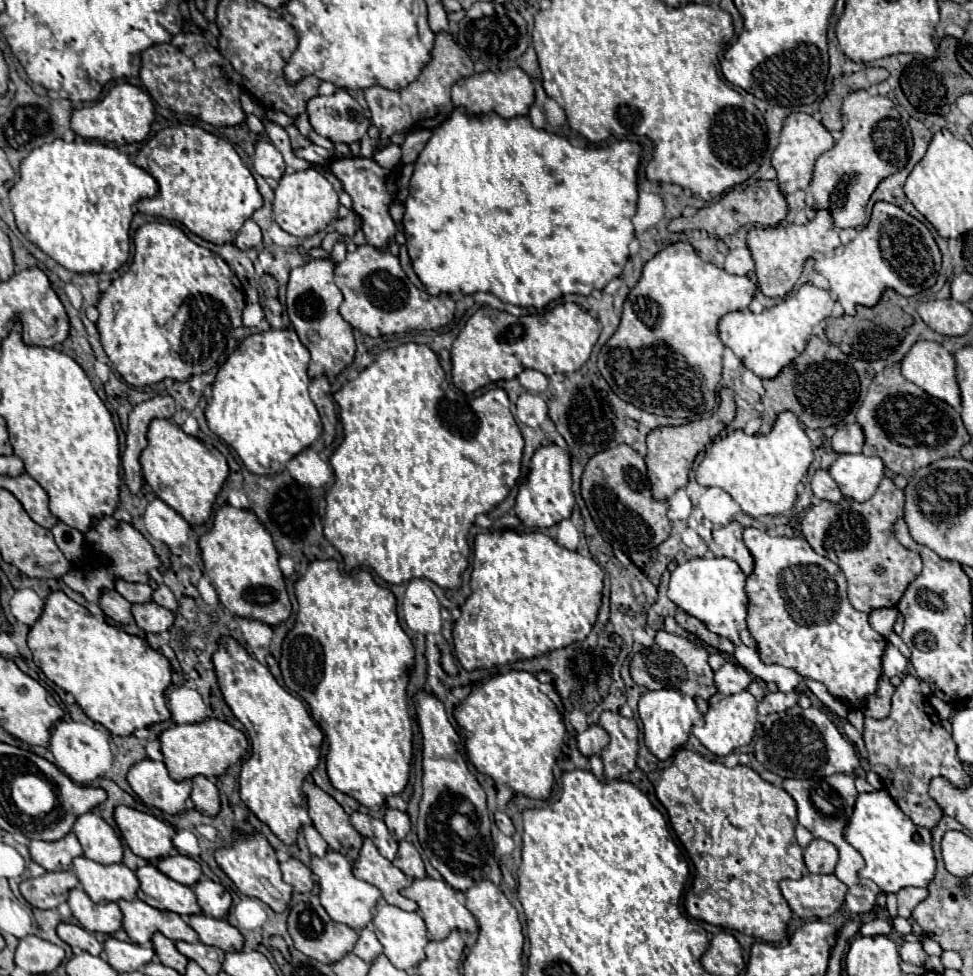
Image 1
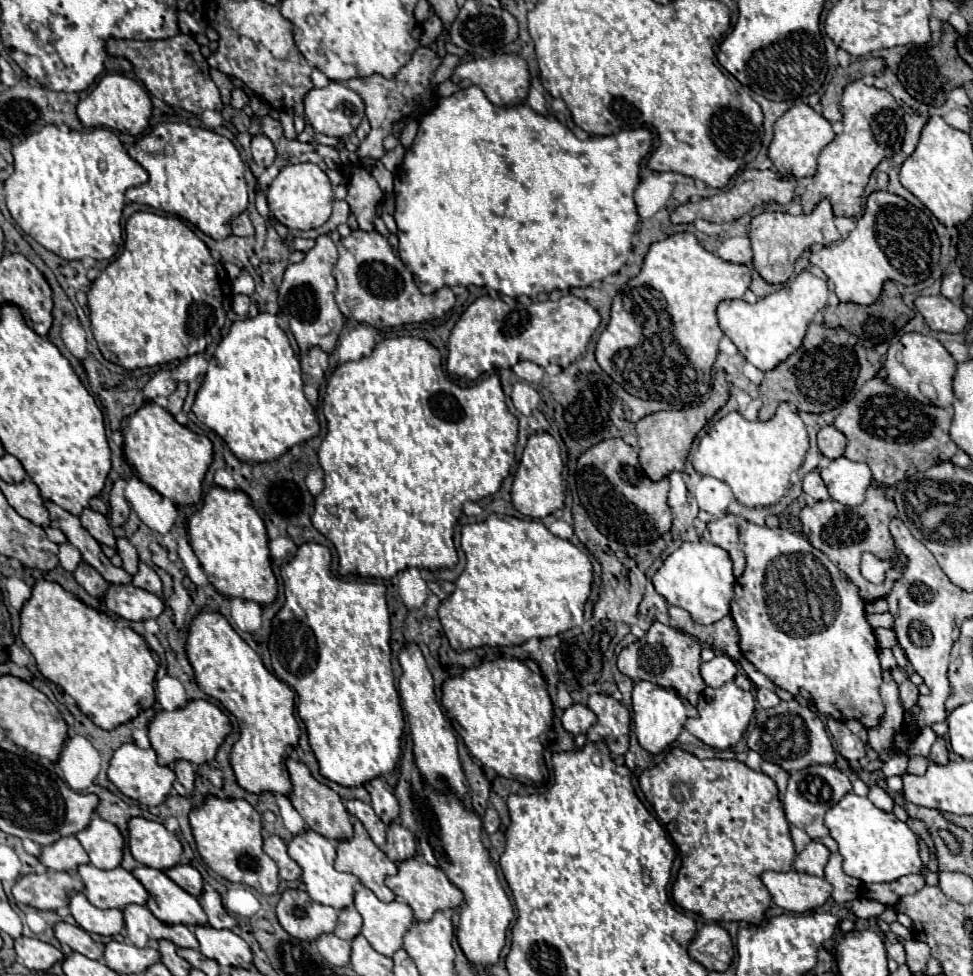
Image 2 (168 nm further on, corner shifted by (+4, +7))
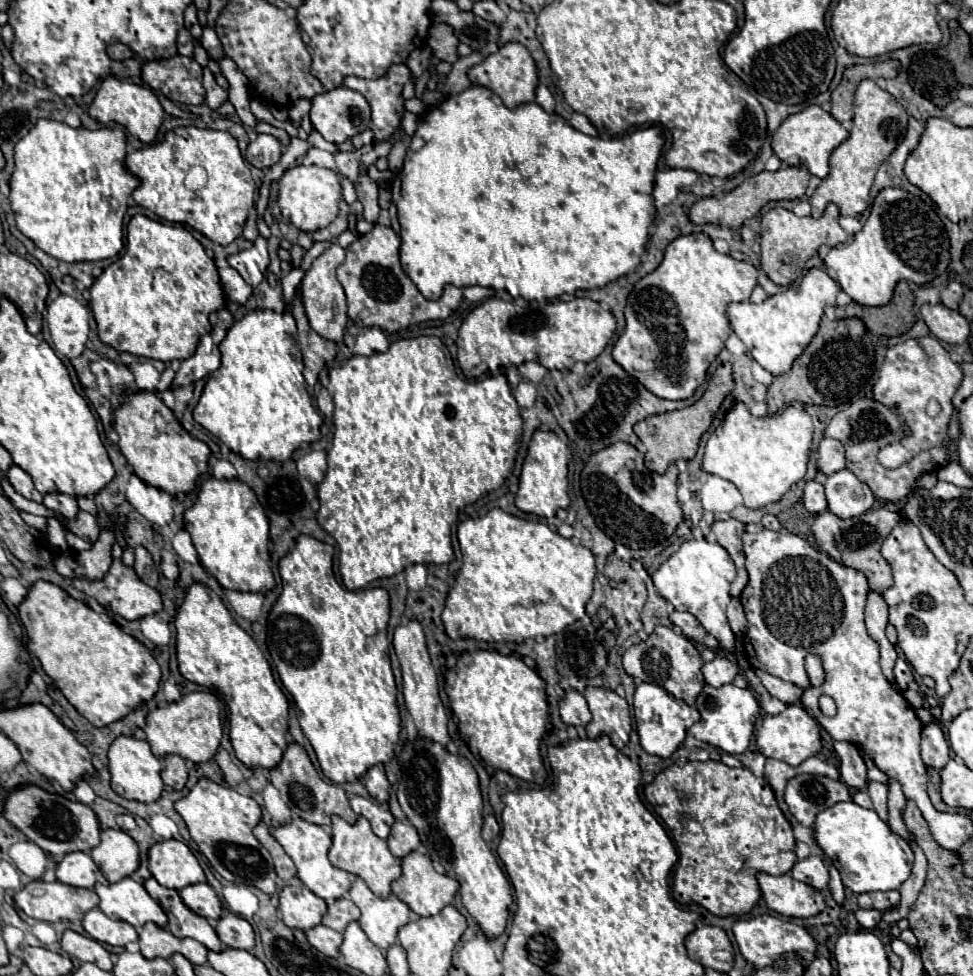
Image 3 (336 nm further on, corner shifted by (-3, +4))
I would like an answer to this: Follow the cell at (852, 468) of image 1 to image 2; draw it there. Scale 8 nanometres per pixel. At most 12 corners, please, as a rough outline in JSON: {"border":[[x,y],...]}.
{"border":[[840,456],[820,470],[832,500],[860,506],[872,472]]}

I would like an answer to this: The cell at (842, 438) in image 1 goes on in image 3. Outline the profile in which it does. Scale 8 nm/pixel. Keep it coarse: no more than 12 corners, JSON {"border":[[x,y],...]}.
{"border":[[823,437],[819,471],[831,475],[845,469],[841,441]]}

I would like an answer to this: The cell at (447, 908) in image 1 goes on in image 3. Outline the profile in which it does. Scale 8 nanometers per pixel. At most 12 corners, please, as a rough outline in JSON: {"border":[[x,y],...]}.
{"border":[[429,855],[403,857],[393,895],[419,917],[453,903],[459,881],[437,873]]}

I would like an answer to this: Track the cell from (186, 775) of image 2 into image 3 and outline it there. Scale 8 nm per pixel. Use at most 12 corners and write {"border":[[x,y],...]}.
{"border":[[179,755],[163,757],[165,785],[181,791],[189,769]]}

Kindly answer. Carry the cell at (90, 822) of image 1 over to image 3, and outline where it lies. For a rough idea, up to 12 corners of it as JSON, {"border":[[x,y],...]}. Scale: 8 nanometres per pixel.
{"border":[[103,829],[91,857],[109,883],[139,867],[139,847]]}

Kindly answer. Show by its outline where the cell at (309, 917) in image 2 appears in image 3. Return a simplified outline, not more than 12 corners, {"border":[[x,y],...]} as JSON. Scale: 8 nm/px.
{"border":[[287,885],[279,911],[289,929],[321,925],[327,903],[309,889]]}

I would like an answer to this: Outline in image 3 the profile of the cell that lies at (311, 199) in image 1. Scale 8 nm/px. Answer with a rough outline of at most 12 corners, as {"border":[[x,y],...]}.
{"border":[[297,165],[279,179],[283,219],[305,233],[339,213],[335,171]]}

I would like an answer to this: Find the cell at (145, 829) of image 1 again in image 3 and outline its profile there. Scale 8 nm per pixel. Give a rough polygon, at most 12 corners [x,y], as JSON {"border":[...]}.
{"border":[[177,839],[149,847],[149,871],[169,889],[205,881]]}

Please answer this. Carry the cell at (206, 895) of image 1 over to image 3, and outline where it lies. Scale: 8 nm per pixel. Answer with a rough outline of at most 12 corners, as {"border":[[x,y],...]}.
{"border":[[229,911],[215,921],[221,943],[249,951],[253,927]]}

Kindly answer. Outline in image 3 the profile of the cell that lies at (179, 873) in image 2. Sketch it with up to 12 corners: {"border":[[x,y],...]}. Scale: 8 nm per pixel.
{"border":[[209,883],[179,893],[197,915],[217,919],[221,899]]}

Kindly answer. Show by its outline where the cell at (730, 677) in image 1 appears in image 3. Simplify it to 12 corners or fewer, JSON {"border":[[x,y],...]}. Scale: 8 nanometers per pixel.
{"border":[[717,655],[701,671],[707,685],[733,683],[739,665],[729,655]]}

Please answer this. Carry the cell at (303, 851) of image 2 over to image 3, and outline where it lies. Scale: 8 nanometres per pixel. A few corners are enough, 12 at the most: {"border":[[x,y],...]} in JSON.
{"border":[[293,817],[273,837],[297,865],[299,879],[333,903],[353,875],[331,865],[331,837]]}

